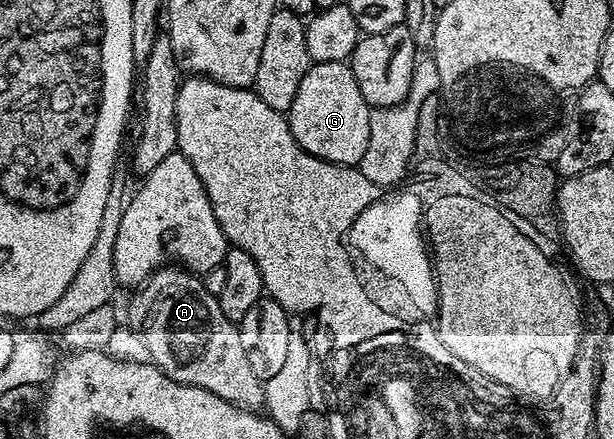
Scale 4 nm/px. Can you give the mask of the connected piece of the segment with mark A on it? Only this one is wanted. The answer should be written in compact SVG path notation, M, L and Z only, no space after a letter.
M166 266L157 269L144 284L140 285L132 293L133 301L129 304L129 320L127 320L128 327L132 328L134 332L140 333L141 338L146 346L145 356L156 366L167 378L171 378L180 384L187 386L195 386L207 390L211 394L215 394L219 398L226 400L228 404L235 405L236 408L244 408L246 410L260 409L264 402L264 383L254 375L254 371L250 369L250 365L246 359L246 353L243 351L243 343L240 338L240 330L238 325L233 324L223 314L223 310L219 306L216 296L212 296L204 289L204 282L200 275L194 274L180 266Z

